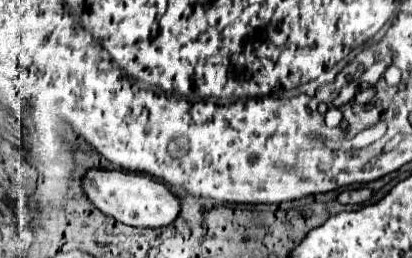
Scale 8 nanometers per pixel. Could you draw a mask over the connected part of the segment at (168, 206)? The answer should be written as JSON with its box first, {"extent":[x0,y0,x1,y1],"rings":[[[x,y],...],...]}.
{"extent":[84,170,180,228],"rings":[[[88,170],[84,178],[84,190],[92,204],[104,214],[114,216],[116,220],[136,226],[136,228],[160,228],[172,224],[180,214],[180,198],[170,192],[164,184],[132,172],[108,172],[108,170]]]}

